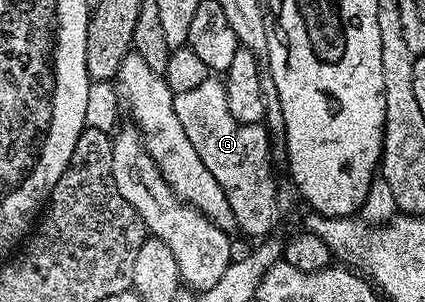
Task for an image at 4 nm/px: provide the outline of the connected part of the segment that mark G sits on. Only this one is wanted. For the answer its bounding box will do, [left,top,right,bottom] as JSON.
[174,78,280,238]

